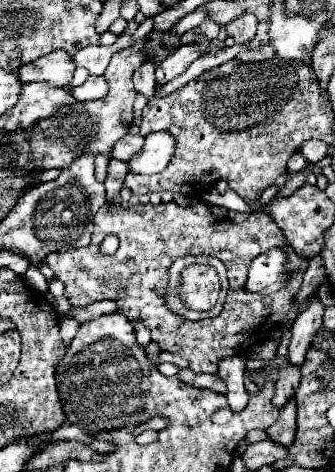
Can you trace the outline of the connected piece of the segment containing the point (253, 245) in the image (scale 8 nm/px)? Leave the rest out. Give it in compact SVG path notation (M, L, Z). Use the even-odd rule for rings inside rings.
M107 202L99 208L95 220L97 224L89 246L55 252L45 258L47 266L65 284L65 298L73 306L87 306L97 300L115 300L119 310L125 310L123 314L127 318L139 318L149 328L153 342L157 342L161 350L183 356L189 362L189 370L193 372L213 374L219 358L243 354L251 344L267 340L289 312L291 300L297 294L308 268L308 260L287 246L283 232L265 212L243 214L213 204L195 204L183 208L175 202L157 206L149 202L123 208ZM109 234L119 236L121 244L115 254L105 256L99 252L99 240ZM271 248L281 248L287 254L287 286L271 296L249 292L245 288L249 264L255 256ZM187 254L209 254L225 262L231 289L217 318L191 322L165 310L161 294L167 284L167 268L175 258Z

